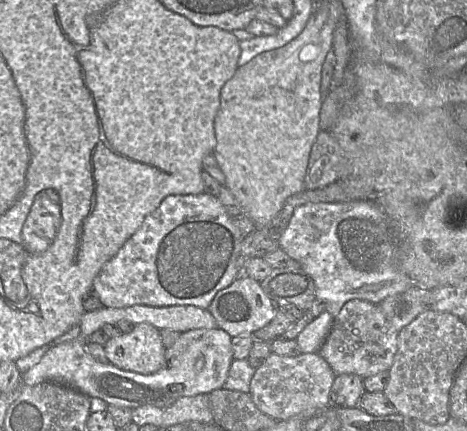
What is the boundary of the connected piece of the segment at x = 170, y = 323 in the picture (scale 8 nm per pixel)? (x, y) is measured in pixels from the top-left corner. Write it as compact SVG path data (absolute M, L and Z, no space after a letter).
M133 305L124 308L113 308L113 312L114 313L113 316L110 318L110 321L103 322L103 325L107 323L118 323L121 320L126 320L134 325L139 323L149 323L159 330L170 329L172 331L177 331L180 333L192 329L217 328L217 323L212 314L208 310L193 305L172 305L162 307Z

